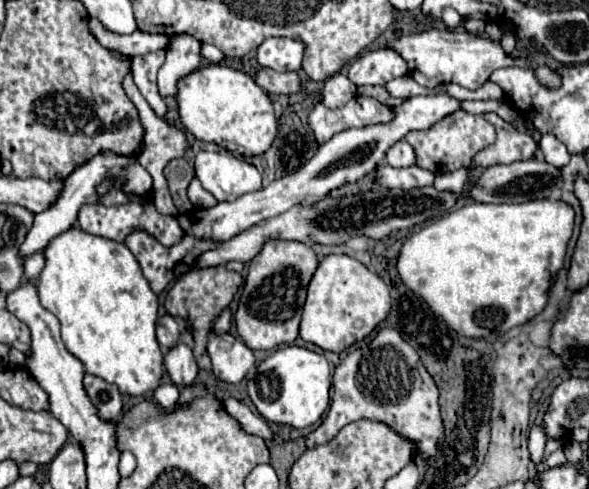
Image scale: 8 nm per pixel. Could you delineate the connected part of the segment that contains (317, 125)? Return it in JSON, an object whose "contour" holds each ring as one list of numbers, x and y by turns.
{"contour":[[354,96,342,108,328,108,322,102,318,102,308,114,308,124,318,144,324,144,336,132,342,132,346,128,362,128,390,118,392,118,392,108,368,96]]}

